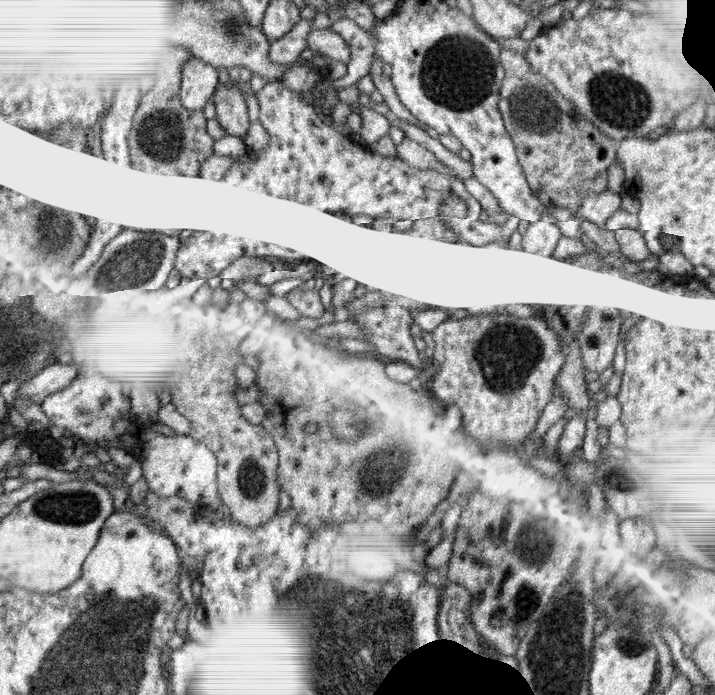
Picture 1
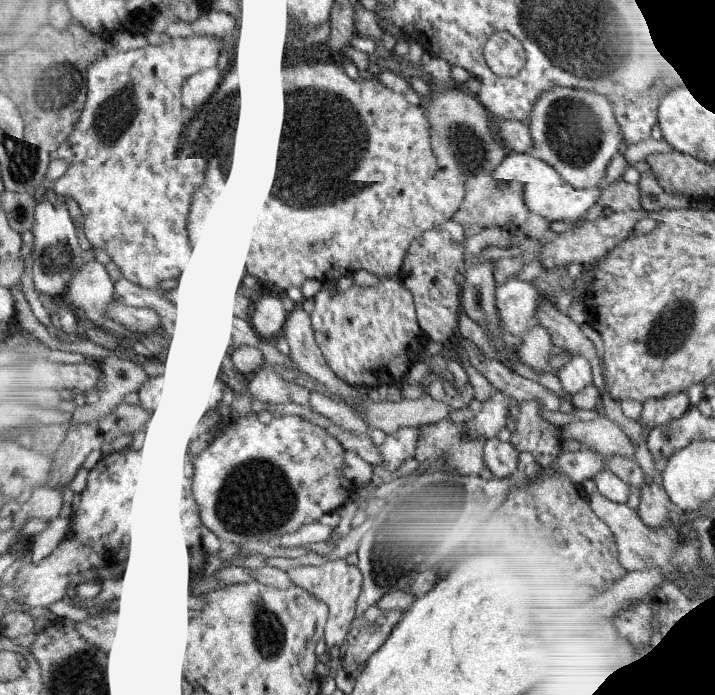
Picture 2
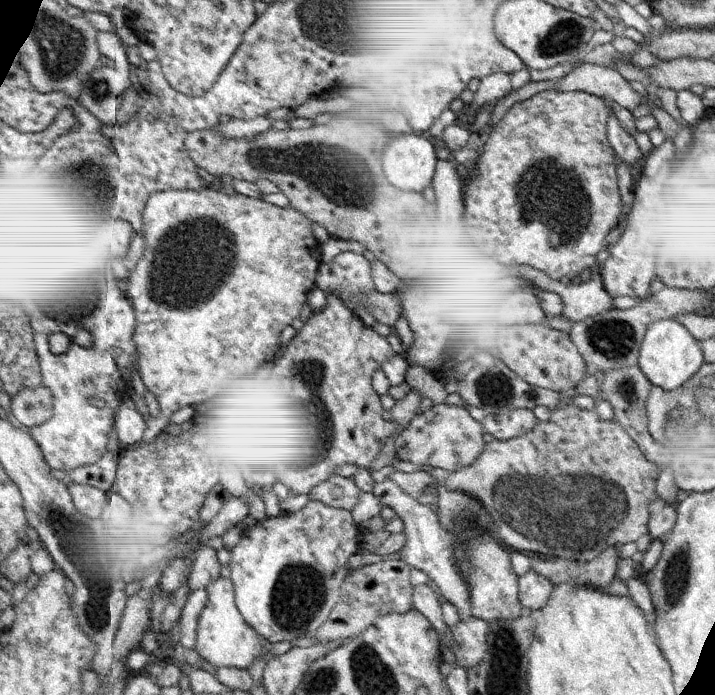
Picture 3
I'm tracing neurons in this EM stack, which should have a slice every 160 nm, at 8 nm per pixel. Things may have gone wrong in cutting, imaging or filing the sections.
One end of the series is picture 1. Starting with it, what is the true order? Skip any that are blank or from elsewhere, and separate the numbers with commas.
1, 3, 2

